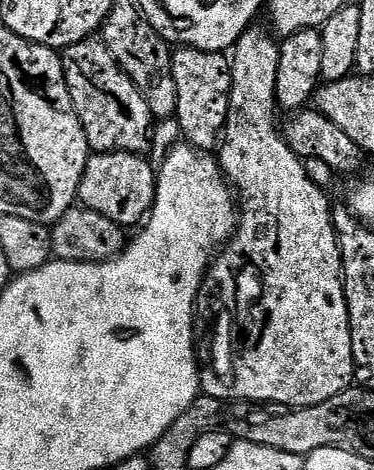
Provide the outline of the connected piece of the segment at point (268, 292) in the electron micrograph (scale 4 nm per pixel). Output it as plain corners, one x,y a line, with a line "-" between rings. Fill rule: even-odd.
251,27
242,34
237,45
232,50
232,91
230,92
230,110
226,116
224,140
221,142
222,157
220,164
222,172
228,178
231,186
243,189
246,193
258,193
258,201
262,206
258,209
254,221
258,225
271,225
274,229
253,229
243,224
241,229
232,237
229,243
215,256
202,283
202,293
196,306
201,314
196,325
198,363
200,366
200,389
205,396
215,397
218,401
267,401
270,405
286,405
287,410
307,409
313,405
324,403
336,395
346,392
354,381
354,352
352,351
352,331
350,330
350,308
346,302
346,283
344,280
344,258
342,247
338,240
338,230
334,228
332,204
326,198
326,193
306,174
303,158
297,157
288,147
285,136
280,132
280,125
274,122
276,114
276,75
278,74
279,42
269,32

